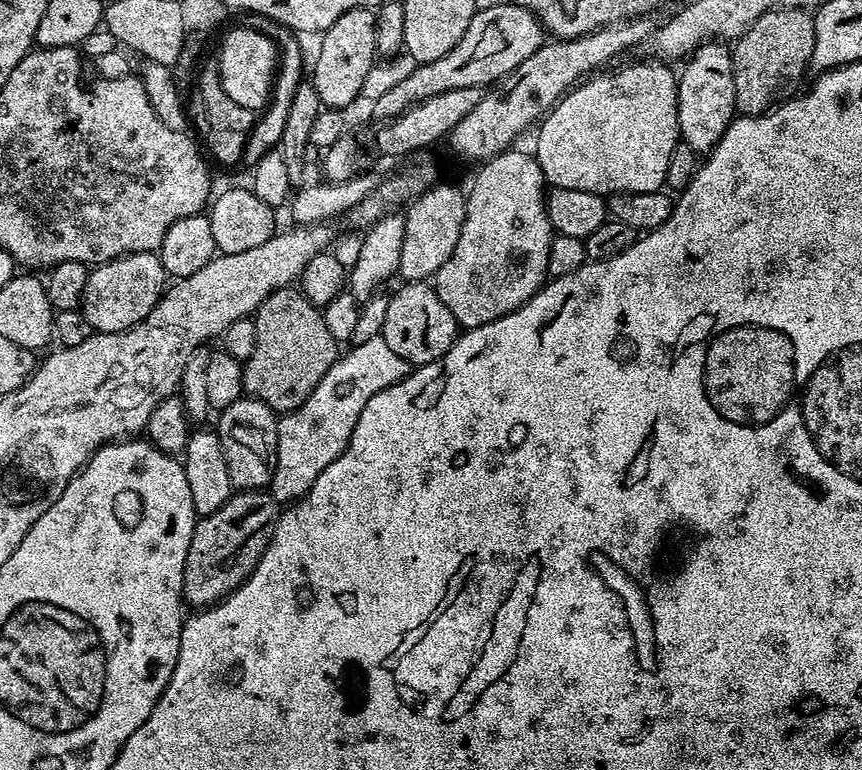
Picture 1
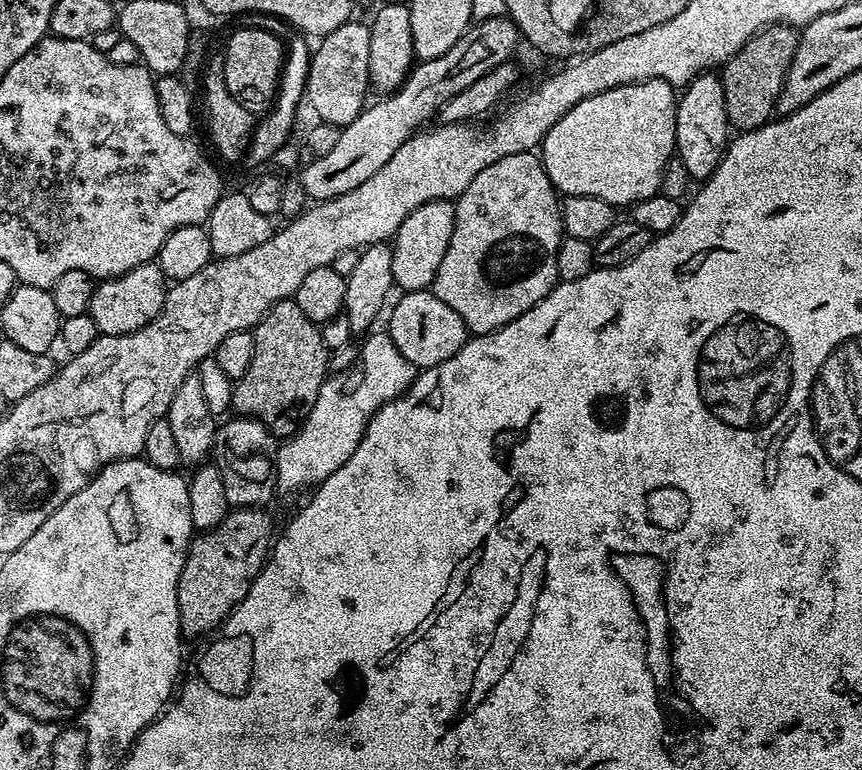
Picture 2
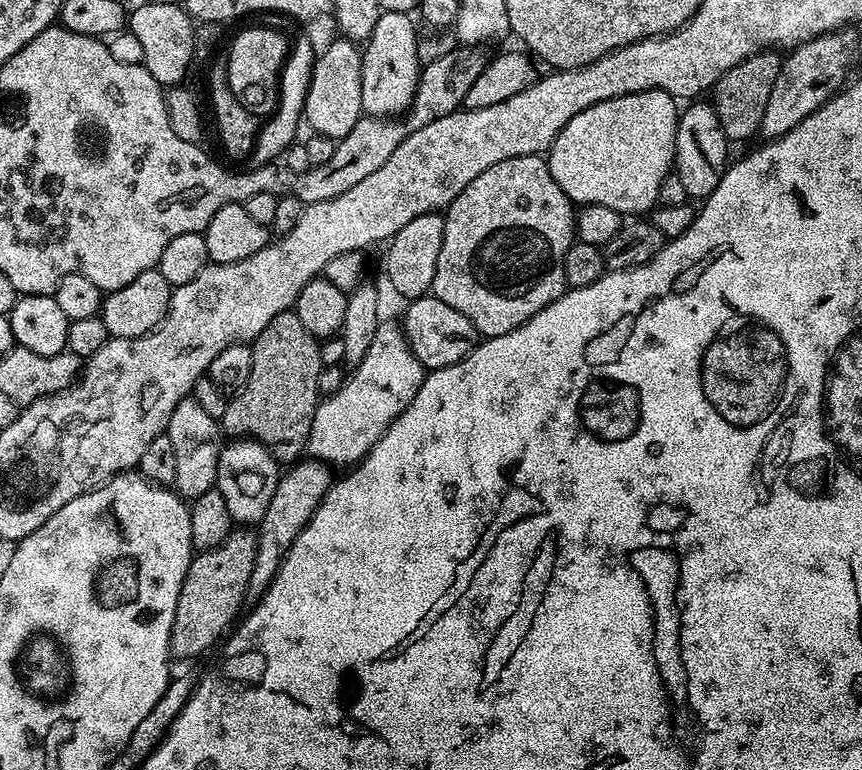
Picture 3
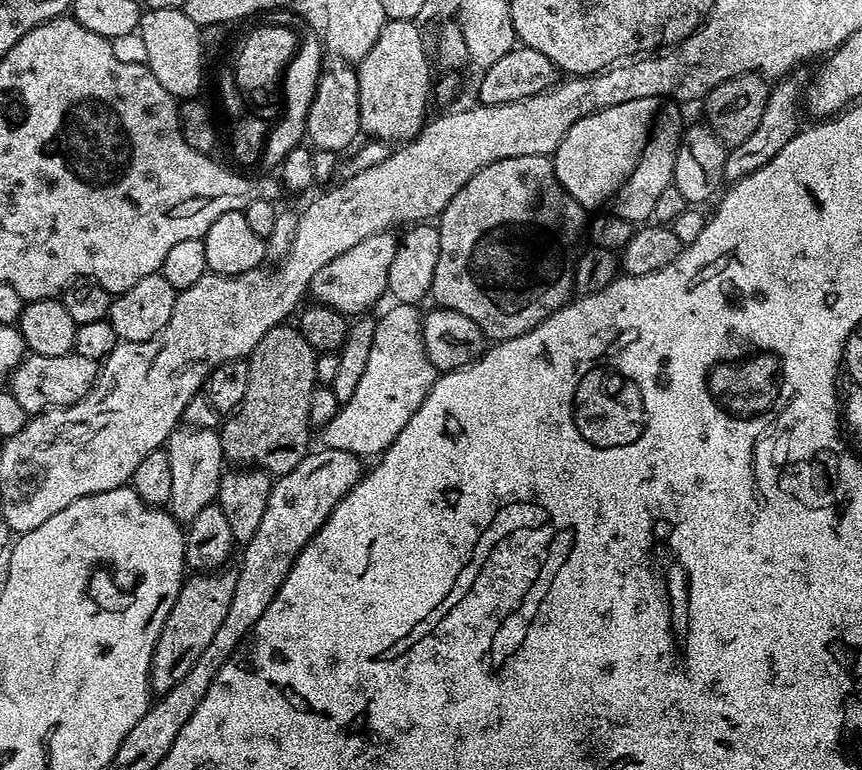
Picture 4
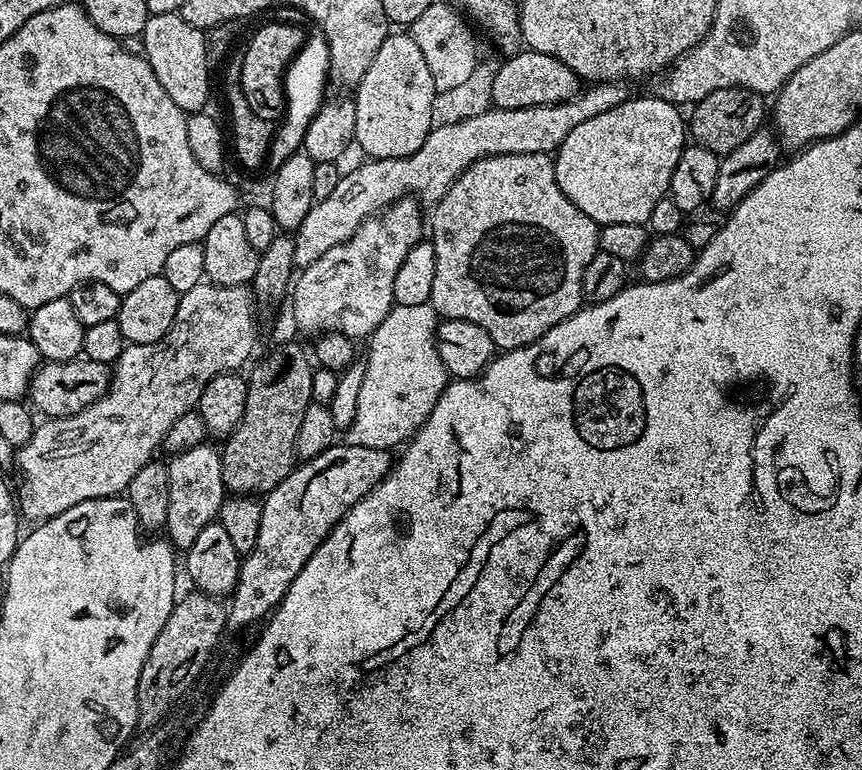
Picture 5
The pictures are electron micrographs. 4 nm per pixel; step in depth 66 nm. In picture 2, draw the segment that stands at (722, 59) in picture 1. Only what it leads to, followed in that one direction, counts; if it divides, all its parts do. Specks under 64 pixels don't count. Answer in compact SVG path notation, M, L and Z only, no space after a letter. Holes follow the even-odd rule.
M716 74L694 77L679 93L676 101L675 155L686 166L693 181L703 182L714 174L729 143L730 125L724 101L723 79Z

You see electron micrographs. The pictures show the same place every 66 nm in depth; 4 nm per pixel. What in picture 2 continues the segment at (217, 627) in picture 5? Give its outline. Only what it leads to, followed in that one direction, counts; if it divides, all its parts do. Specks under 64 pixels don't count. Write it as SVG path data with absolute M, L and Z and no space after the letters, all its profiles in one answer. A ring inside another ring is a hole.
M263 507L232 508L223 522L201 531L188 545L188 557L178 578L178 614L185 637L219 629L246 598L274 543L272 520L264 511Z

